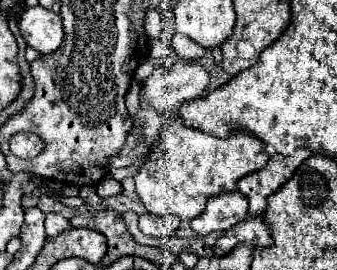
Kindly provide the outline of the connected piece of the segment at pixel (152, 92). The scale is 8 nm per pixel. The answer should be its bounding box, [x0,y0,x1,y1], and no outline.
[144,62,208,116]

